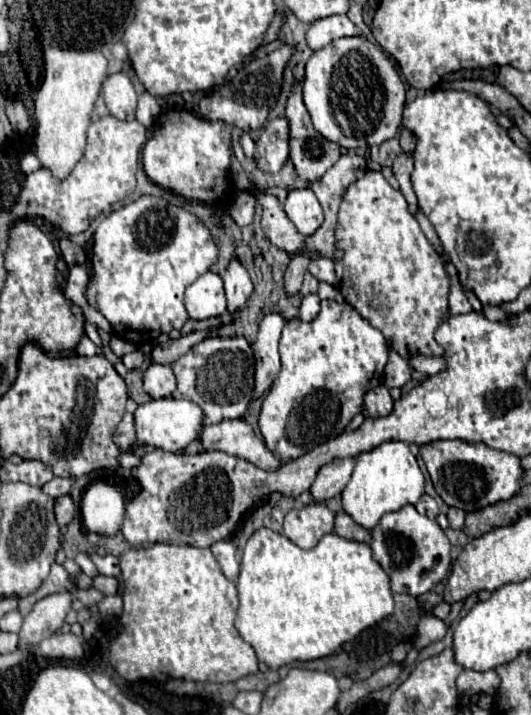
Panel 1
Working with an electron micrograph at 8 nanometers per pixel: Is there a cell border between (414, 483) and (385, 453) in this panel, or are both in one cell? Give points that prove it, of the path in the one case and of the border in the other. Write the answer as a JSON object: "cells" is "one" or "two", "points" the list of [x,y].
{"cells":"one","points":[[409,484]]}

